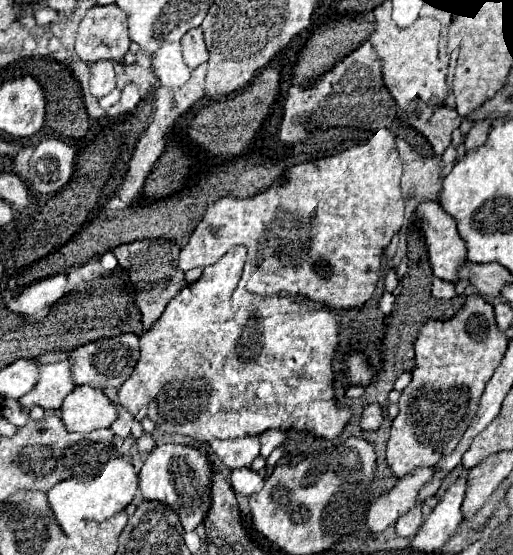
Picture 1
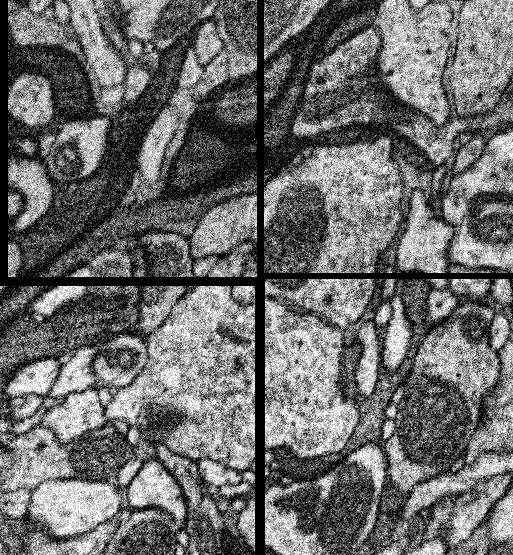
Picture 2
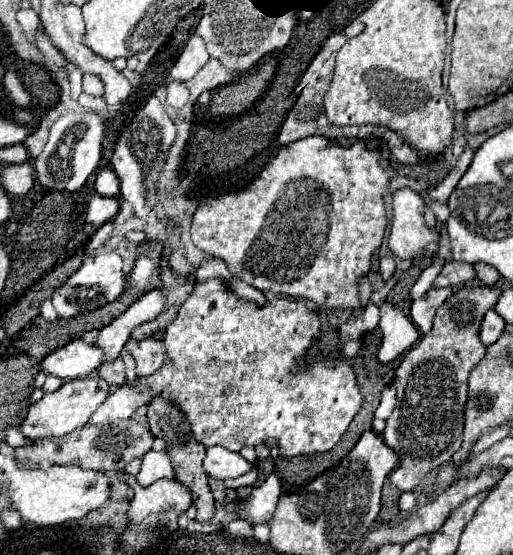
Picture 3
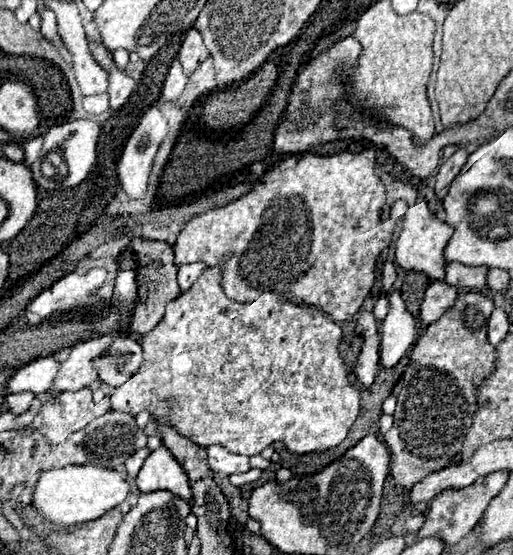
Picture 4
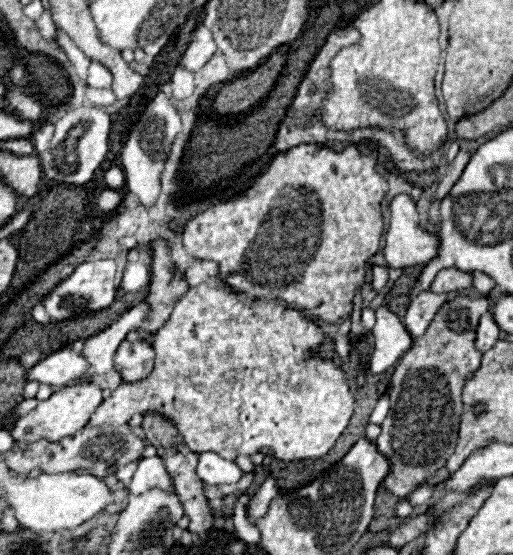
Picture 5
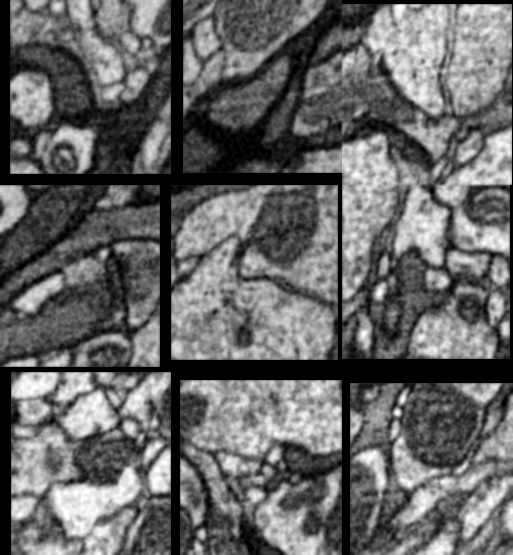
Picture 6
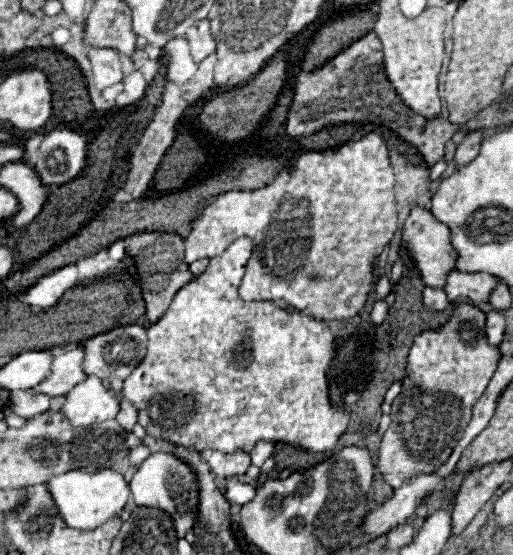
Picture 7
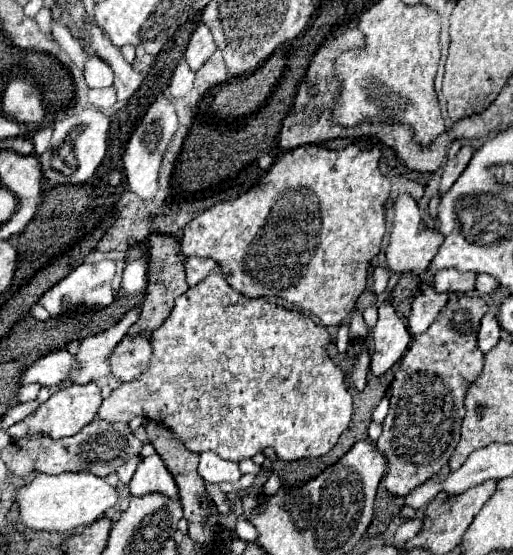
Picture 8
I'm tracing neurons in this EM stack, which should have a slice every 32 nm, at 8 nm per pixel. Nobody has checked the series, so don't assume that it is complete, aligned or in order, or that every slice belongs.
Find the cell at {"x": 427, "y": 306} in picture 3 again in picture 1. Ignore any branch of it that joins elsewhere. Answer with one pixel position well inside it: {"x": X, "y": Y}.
{"x": 445, "y": 291}

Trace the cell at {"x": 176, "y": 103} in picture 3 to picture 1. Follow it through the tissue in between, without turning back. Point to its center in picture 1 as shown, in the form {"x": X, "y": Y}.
{"x": 167, "y": 65}

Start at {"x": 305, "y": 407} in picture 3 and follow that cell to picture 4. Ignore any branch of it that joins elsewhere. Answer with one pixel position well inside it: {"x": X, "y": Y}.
{"x": 238, "y": 368}

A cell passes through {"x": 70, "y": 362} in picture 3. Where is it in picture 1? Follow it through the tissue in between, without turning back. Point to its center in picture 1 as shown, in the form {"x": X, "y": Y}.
{"x": 18, "y": 379}

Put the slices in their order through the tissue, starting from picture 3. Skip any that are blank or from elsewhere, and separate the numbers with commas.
3, 5, 8, 4, 2, 6, 7, 1

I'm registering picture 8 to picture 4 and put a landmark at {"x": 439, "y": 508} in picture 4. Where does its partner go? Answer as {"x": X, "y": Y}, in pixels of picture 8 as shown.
{"x": 431, "y": 514}

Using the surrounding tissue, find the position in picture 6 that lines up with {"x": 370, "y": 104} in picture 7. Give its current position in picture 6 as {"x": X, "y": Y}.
{"x": 374, "y": 98}

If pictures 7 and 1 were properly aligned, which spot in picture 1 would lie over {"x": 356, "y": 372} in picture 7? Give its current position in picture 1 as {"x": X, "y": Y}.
{"x": 363, "y": 363}

